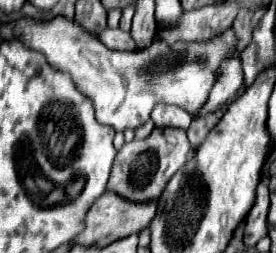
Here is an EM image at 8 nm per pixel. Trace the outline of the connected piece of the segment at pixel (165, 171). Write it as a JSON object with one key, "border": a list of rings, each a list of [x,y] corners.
{"border":[[[154,127],[148,137],[124,143],[124,147],[118,151],[116,163],[112,167],[112,179],[108,181],[108,189],[132,201],[156,199],[166,187],[168,179],[186,165],[190,149],[192,147],[186,131],[174,129],[174,127]]]}

